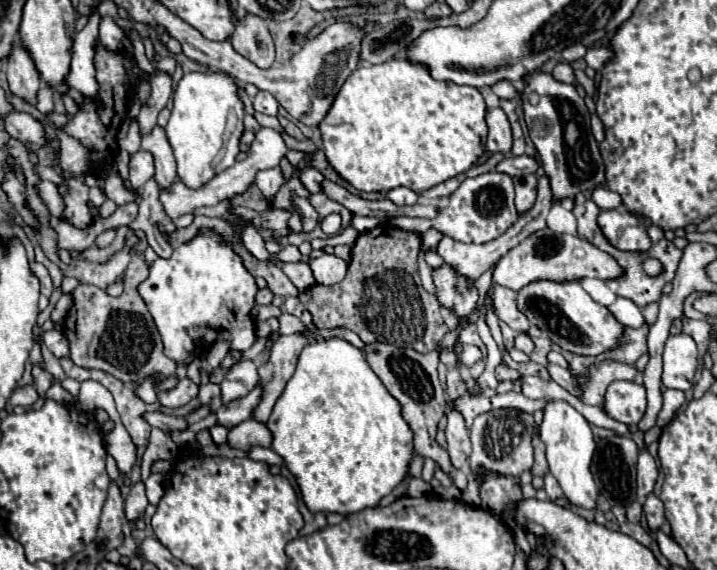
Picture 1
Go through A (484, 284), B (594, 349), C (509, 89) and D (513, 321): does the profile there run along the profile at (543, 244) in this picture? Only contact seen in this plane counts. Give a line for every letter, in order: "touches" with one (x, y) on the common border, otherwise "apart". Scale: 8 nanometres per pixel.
A: touches (492, 272)
B: touches (549, 280)
C: apart
D: touches (506, 287)

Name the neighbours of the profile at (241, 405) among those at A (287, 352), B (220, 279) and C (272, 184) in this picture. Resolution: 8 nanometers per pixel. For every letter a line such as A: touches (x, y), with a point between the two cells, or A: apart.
A: touches (261, 398)
B: apart
C: apart

